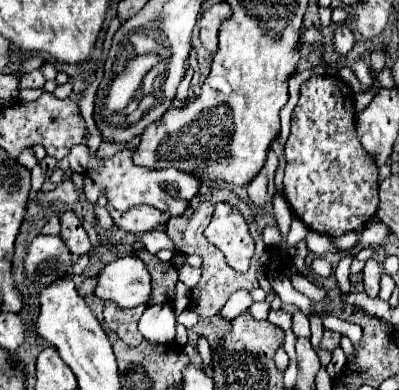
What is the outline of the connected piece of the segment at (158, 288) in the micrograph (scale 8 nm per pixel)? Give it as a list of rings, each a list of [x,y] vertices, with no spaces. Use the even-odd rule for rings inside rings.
[[[138,251],[136,255],[144,261],[148,273],[152,275],[152,293],[150,293],[148,305],[172,303],[176,297],[176,283],[178,283],[178,273],[174,265],[160,261],[156,255],[148,251]]]

